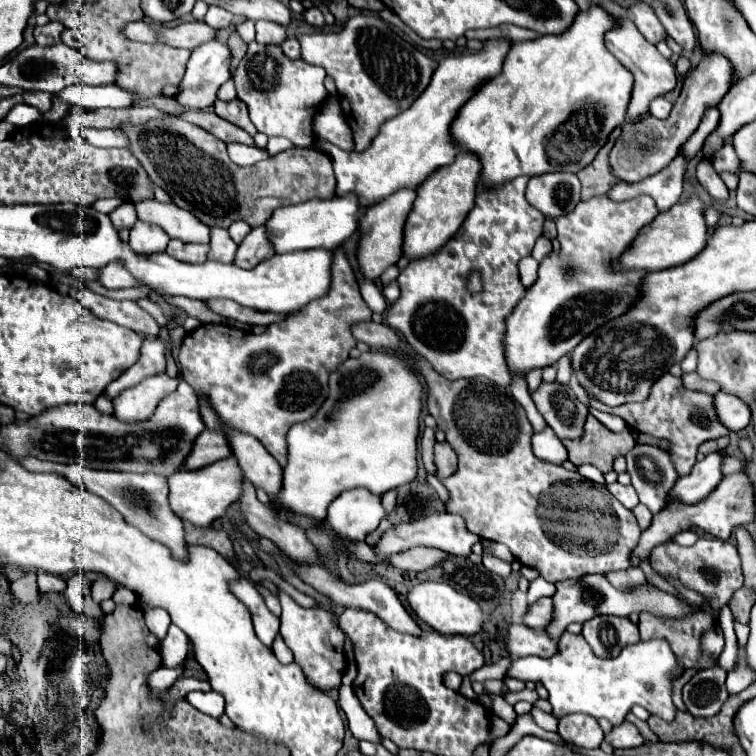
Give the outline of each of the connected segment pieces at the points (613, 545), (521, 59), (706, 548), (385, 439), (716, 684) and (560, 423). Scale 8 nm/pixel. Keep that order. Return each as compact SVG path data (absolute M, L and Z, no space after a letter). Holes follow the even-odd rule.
M358 323L352 327L352 333L358 341L364 341L372 349L394 349L406 355L412 365L418 369L418 373L424 377L428 387L428 413L436 419L438 429L446 433L446 441L452 445L452 449L458 455L458 467L456 473L448 479L444 479L444 487L448 489L450 499L446 501L446 511L456 513L464 517L466 527L480 535L482 539L504 543L514 559L518 559L526 567L536 567L540 575L550 581L558 583L564 579L580 579L584 575L592 573L606 573L606 571L618 571L630 567L630 551L636 547L640 537L640 527L636 523L636 517L632 511L622 507L604 485L596 485L588 479L584 479L576 471L566 471L564 467L556 467L552 463L540 461L532 453L532 425L526 419L524 409L516 399L512 399L510 387L500 387L484 377L472 377L472 379L458 379L448 381L440 373L432 371L432 365L420 357L412 347L408 347L406 341L398 337L392 327L386 323ZM566 535L586 535L586 545L582 555L572 553L566 547Z
M592 7L588 11L580 11L572 23L572 27L568 31L564 31L562 35L544 35L544 37L538 37L534 41L522 41L522 43L516 43L506 59L504 59L504 65L502 65L502 71L500 75L496 75L494 79L490 79L488 83L484 83L476 95L472 99L468 99L464 103L464 107L458 111L456 119L452 121L450 125L450 137L454 141L454 145L458 145L462 151L468 151L468 153L474 153L482 165L482 171L480 171L480 185L492 189L496 185L504 185L508 181L512 181L514 177L518 175L526 175L526 177L536 177L536 175L544 175L544 173L554 173L554 171L566 171L566 173L578 173L582 171L594 157L596 153L600 151L600 147L606 143L610 131L624 123L624 117L626 117L626 107L628 107L628 101L630 101L630 91L632 91L632 75L618 63L618 59L604 47L604 33L608 29L612 29L616 25L616 21L600 7Z
M698 539L692 547L680 547L678 543L658 545L652 551L652 569L662 577L672 575L680 579L686 587L706 595L716 611L720 611L720 607L724 607L730 601L732 593L740 589L744 581L736 547L720 539Z
M370 351L370 353L362 353L358 359L348 359L344 361L332 375L330 375L330 397L324 401L324 405L318 409L318 413L304 421L304 423L296 423L290 427L288 431L288 465L284 467L284 473L282 473L282 491L278 491L276 495L276 501L272 503L272 511L276 513L276 517L284 523L292 523L290 515L306 515L306 517L312 517L314 521L322 521L326 517L326 509L328 505L342 493L342 491L348 491L348 489L356 489L356 487L368 487L368 491L376 493L376 495L382 495L390 489L396 489L404 483L410 483L416 479L416 469L418 469L418 463L416 463L416 439L418 439L418 417L420 417L420 409L422 409L422 385L418 381L418 375L416 371L412 369L412 365L396 355L396 353L390 353L390 351Z
M716 665L710 669L698 671L682 691L684 705L694 717L712 717L724 705L728 691L726 691L726 671Z
M542 383L536 393L532 393L532 399L548 427L552 427L560 439L576 439L584 433L588 407L576 399L570 387Z

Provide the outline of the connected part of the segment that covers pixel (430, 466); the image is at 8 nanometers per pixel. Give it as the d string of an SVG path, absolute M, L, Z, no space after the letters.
M426 427L422 431L422 437L420 437L420 451L422 451L422 461L424 461L424 467L428 473L434 473L436 467L434 467L434 455L432 455L432 449L434 449L434 429Z

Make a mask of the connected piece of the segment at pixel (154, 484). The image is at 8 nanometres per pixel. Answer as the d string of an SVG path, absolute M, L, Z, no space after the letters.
M20 459L20 465L24 465L28 471L44 471L44 473L62 473L66 479L74 481L78 487L82 487L88 493L94 493L102 499L106 499L112 507L116 507L130 525L144 531L148 537L160 541L162 545L170 547L172 555L176 559L186 559L186 541L184 541L184 529L182 521L170 511L168 507L168 483L166 477L156 473L120 473L120 471L96 471L88 469L84 465L58 465L58 463L44 463L38 459Z

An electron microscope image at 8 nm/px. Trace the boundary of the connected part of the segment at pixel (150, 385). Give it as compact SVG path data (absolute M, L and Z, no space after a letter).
M158 375L158 377L148 377L136 387L122 391L114 399L116 419L124 423L148 421L154 415L158 403L166 395L176 391L176 385L178 385L178 379L172 379L168 375Z

